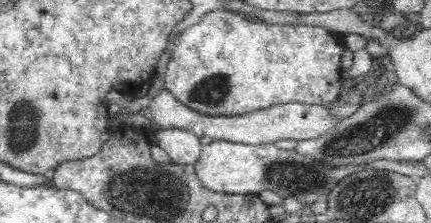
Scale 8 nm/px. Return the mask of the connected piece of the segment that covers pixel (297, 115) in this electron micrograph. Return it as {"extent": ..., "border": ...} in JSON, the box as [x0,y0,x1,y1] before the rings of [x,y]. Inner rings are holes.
{"extent":[148,90,342,145],"border":[[[162,90],[148,105],[151,122],[157,123],[162,129],[185,129],[200,138],[207,135],[213,140],[225,140],[247,145],[274,143],[283,139],[315,139],[330,132],[342,119],[330,114],[330,106],[321,104],[291,102],[279,104],[262,110],[234,116],[210,116],[201,114],[175,99],[170,92]]]}

